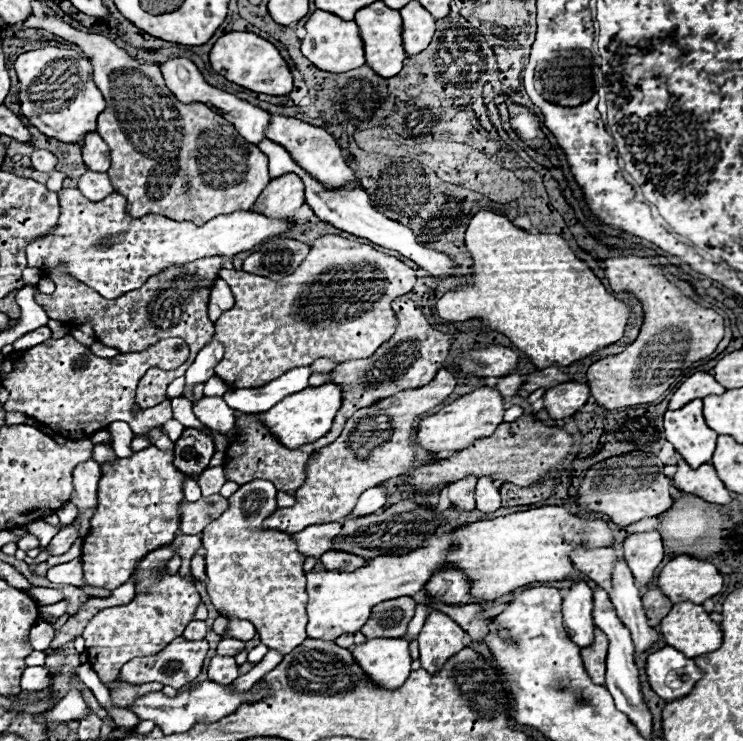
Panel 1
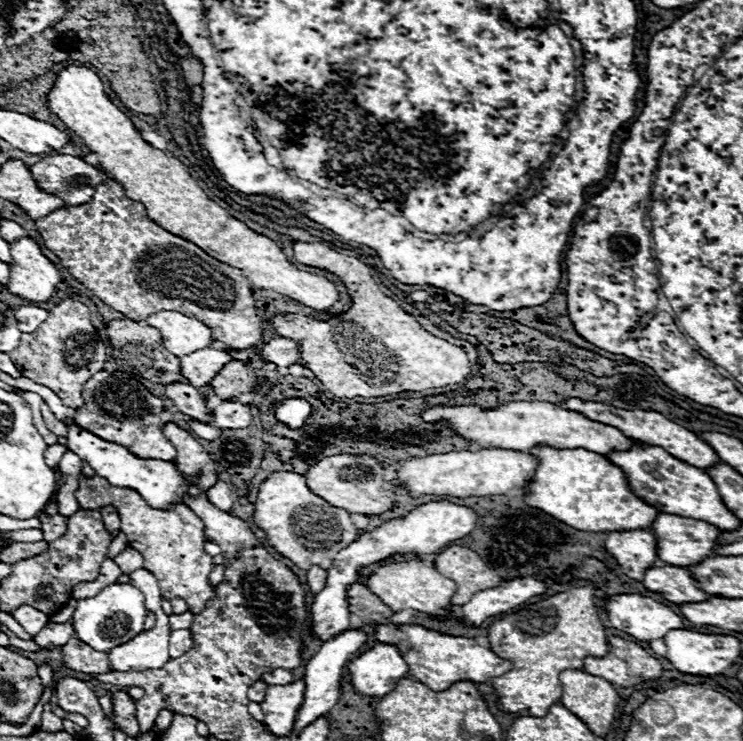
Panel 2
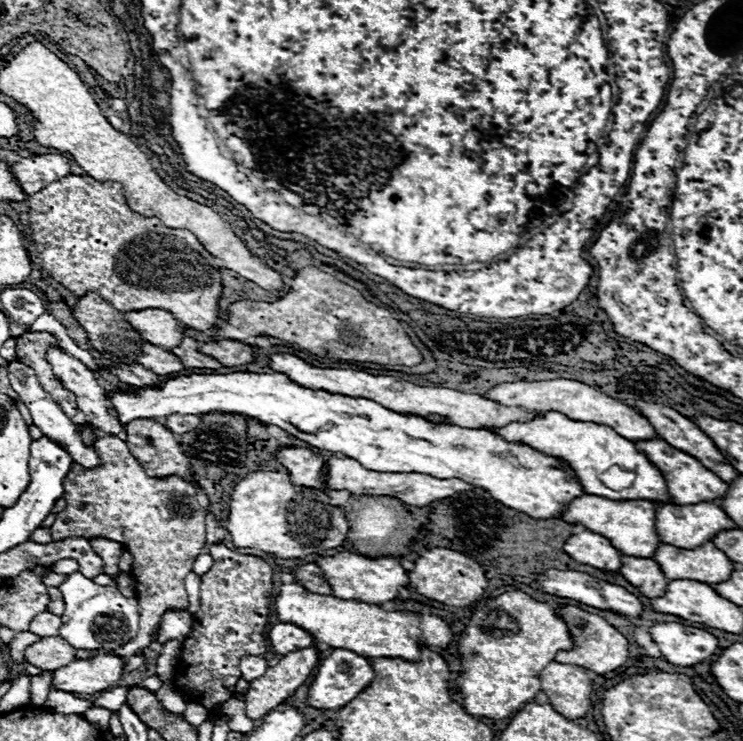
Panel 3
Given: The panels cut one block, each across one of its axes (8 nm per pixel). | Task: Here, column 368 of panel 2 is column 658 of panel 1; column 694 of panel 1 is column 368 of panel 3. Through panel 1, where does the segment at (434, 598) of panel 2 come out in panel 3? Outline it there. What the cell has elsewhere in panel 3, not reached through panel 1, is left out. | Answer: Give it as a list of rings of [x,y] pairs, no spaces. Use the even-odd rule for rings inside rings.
[[[338,552],[336,556],[316,556],[314,564],[322,570],[322,576],[330,584],[332,594],[342,600],[382,604],[398,596],[398,586],[408,586],[408,572],[404,572],[394,558],[366,558],[350,552]]]

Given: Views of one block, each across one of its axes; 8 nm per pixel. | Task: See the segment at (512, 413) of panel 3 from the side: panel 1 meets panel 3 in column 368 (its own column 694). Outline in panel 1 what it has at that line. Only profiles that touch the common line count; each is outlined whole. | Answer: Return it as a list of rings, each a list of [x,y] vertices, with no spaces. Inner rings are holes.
[[[696,372],[696,374],[688,376],[678,386],[678,390],[672,394],[672,398],[668,402],[668,410],[678,410],[678,408],[686,406],[690,400],[718,394],[718,392],[726,392],[726,390],[714,380],[714,376],[710,376],[708,372]]]

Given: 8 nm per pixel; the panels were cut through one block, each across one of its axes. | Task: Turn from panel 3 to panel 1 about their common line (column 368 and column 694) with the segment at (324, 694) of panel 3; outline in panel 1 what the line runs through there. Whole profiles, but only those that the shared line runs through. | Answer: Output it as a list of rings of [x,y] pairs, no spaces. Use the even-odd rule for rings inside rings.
[[[664,646],[664,648],[660,648],[658,652],[652,652],[646,658],[646,676],[648,676],[648,684],[652,686],[652,690],[662,700],[670,702],[670,700],[686,696],[694,688],[696,680],[702,678],[702,672],[696,668],[696,664],[694,664],[692,658],[686,658],[682,652],[674,650],[672,646]]]

